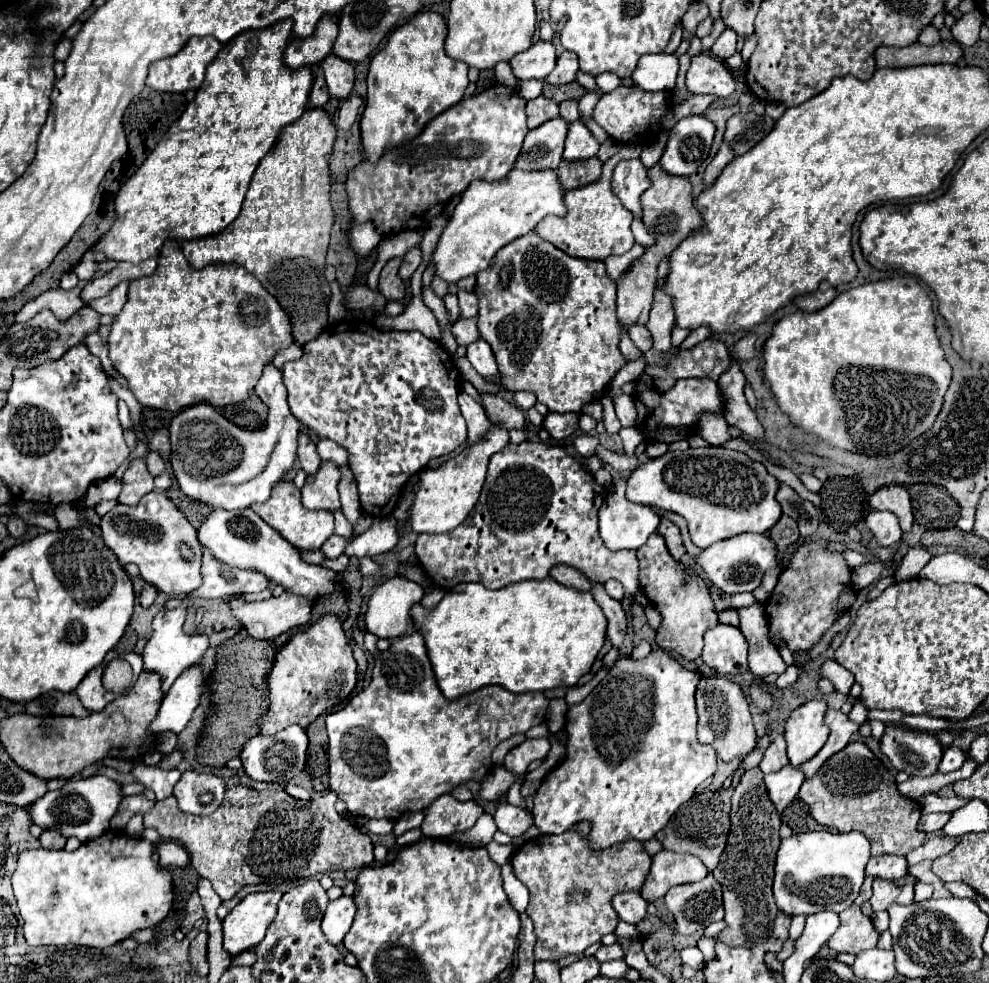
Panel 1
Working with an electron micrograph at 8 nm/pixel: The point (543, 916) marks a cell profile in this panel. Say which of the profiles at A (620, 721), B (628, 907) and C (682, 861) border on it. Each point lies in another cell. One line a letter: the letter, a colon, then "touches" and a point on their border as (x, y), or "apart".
A: touches (587, 835)
B: touches (617, 893)
C: touches (646, 874)

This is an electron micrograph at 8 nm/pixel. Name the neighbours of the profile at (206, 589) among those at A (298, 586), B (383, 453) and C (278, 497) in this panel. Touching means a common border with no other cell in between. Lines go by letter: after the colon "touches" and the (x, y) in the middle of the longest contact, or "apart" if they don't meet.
A: touches (236, 565)
B: apart
C: apart

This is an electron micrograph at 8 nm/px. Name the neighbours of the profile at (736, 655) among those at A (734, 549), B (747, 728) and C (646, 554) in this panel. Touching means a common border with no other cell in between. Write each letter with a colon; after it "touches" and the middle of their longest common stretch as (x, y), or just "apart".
A: apart
B: touches (719, 674)
C: touches (703, 639)

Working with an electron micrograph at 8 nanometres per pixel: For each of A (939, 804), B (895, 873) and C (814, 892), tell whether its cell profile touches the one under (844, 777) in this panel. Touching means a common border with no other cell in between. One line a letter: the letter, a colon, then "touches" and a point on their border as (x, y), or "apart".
A: touches (920, 806)
B: touches (889, 854)
C: touches (856, 831)

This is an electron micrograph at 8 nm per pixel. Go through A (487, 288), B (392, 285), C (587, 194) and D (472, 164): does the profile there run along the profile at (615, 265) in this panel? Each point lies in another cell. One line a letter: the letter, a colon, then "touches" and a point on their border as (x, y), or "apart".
A: touches (607, 273)
B: apart
C: touches (619, 254)
D: apart

